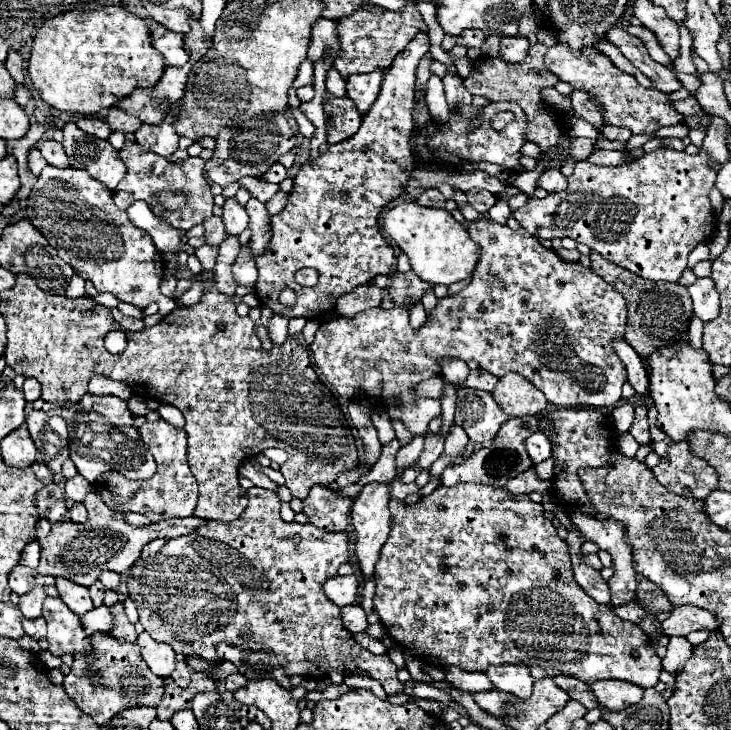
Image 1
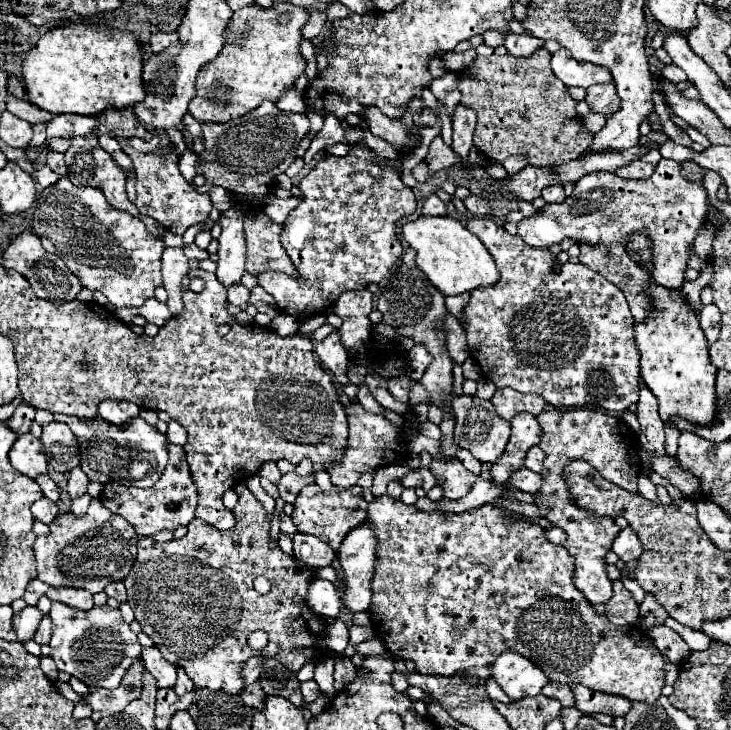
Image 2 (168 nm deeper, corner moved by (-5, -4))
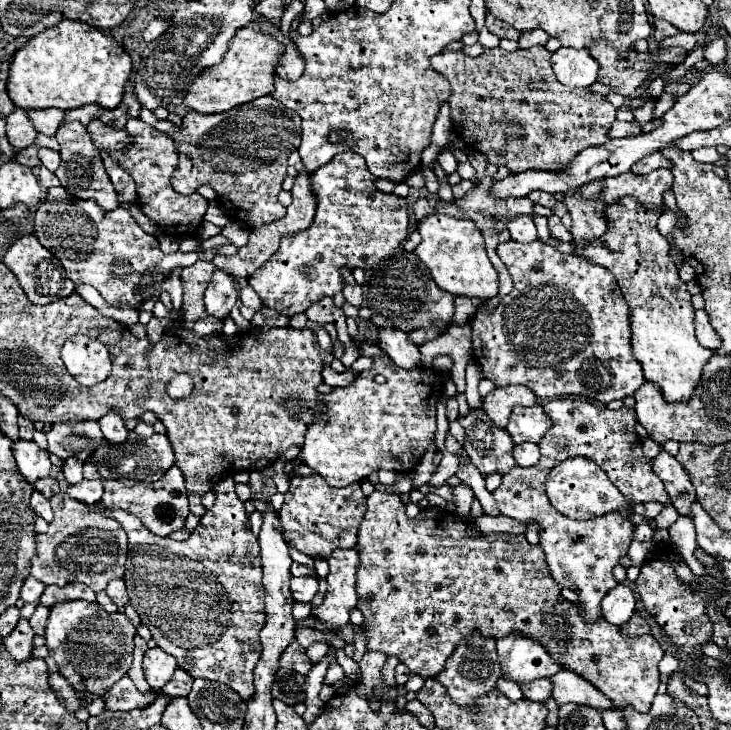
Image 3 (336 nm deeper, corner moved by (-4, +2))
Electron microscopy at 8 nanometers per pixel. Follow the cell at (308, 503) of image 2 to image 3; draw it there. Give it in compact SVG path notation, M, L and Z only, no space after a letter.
M316 472L306 478L302 476L290 478L290 490L286 492L286 500L278 512L284 528L284 538L288 540L288 544L308 554L310 558L324 558L324 560L328 560L336 548L356 548L356 530L364 514L366 514L366 496L360 490L358 482L342 490L334 490Z

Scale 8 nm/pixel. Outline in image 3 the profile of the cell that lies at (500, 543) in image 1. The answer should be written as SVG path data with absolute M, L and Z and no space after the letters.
M374 490L370 496L368 496L368 512L364 516L364 520L360 522L358 526L358 556L360 556L360 562L358 562L358 570L356 570L356 594L358 594L358 604L356 608L362 612L364 616L364 622L362 622L362 632L366 636L366 650L374 650L374 652L382 652L386 656L398 656L398 660L402 664L408 666L408 670L412 674L418 674L422 678L432 678L434 674L438 674L446 662L446 658L452 654L454 646L458 646L458 642L462 638L466 638L466 634L472 630L472 628L478 628L482 630L482 634L486 634L486 638L502 638L510 632L520 632L520 634L526 634L530 638L534 638L536 642L540 642L554 660L558 660L560 666L564 668L570 668L574 670L576 674L580 674L582 678L586 678L588 682L592 682L608 700L612 700L612 708L614 710L624 710L628 706L632 706L636 712L648 712L650 710L650 704L658 692L658 686L660 686L660 672L658 672L658 662L662 660L664 652L660 648L660 644L656 642L656 638L652 638L650 634L646 636L638 636L638 638L630 638L630 636L622 636L620 630L616 626L610 626L610 622L606 622L604 618L598 618L594 624L588 624L582 616L580 616L580 610L574 602L568 602L562 598L560 594L560 588L556 586L554 578L550 578L550 570L546 566L546 558L542 554L542 548L540 546L532 546L526 542L524 534L488 534L488 536L482 536L482 538L468 538L466 536L466 522L458 520L452 512L448 510L440 510L440 508L426 508L426 510L420 510L420 514L412 520L404 514L404 504L400 502L400 496L398 494L388 494L388 492L378 492Z

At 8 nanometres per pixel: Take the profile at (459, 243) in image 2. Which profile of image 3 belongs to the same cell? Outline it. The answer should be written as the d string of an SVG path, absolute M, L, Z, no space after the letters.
M430 214L418 224L422 242L416 246L418 258L428 266L436 286L454 296L488 300L498 294L498 272L492 268L480 230L472 220L458 220L442 214Z

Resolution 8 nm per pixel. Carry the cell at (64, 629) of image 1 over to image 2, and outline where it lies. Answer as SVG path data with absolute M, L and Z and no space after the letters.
M53 602L49 616L53 620L53 634L49 642L53 650L51 658L59 670L83 680L89 688L117 688L127 668L135 658L141 656L137 634L131 632L129 624L121 618L121 612L117 608L105 604L101 608L95 606L93 610L85 612Z

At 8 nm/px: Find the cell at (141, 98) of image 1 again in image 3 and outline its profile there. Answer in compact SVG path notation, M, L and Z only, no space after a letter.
M90 122L90 126L86 126L94 146L98 150L106 150L106 152L118 152L124 150L130 144L130 134L126 134L126 130L110 130L110 126L102 126L102 122Z

